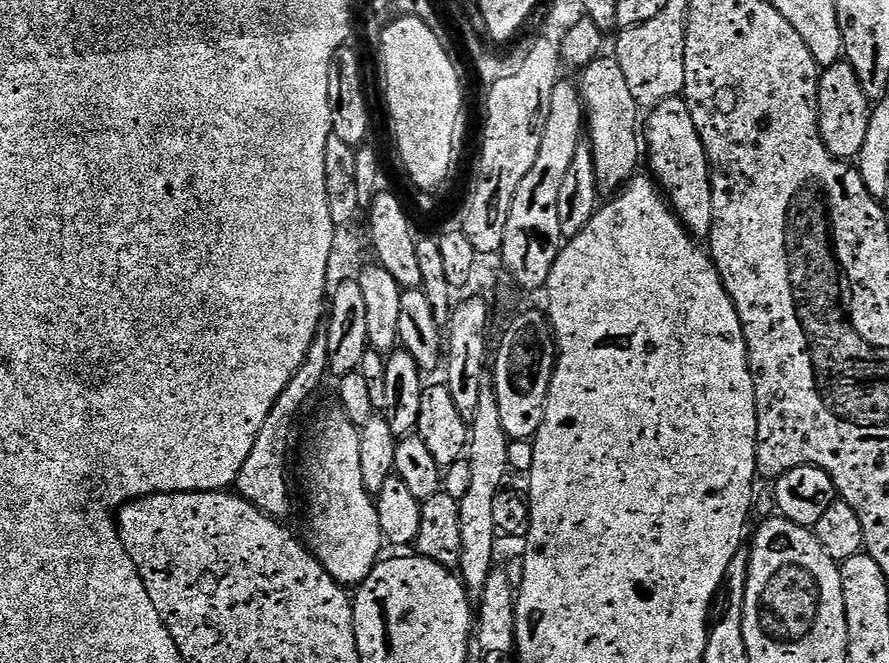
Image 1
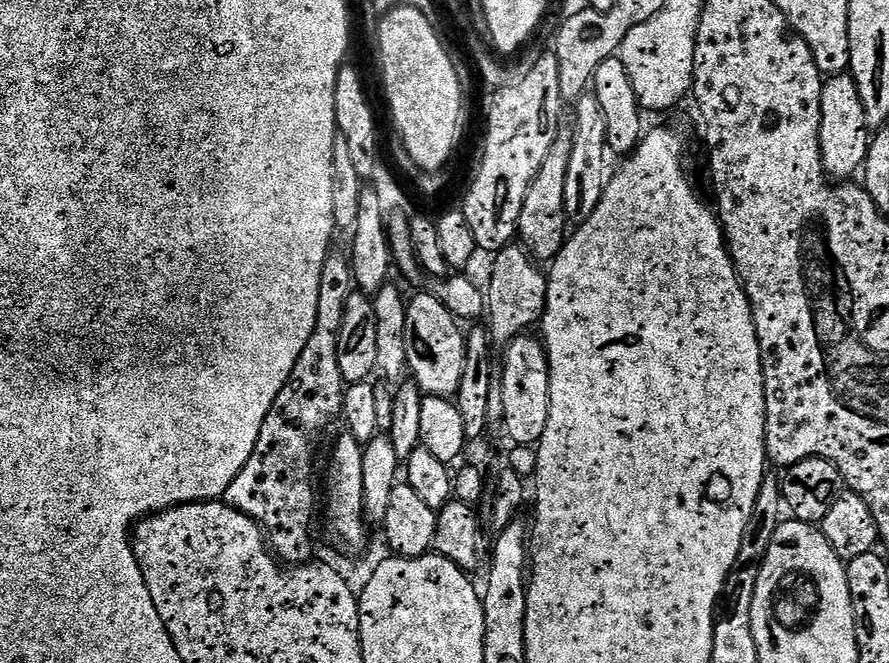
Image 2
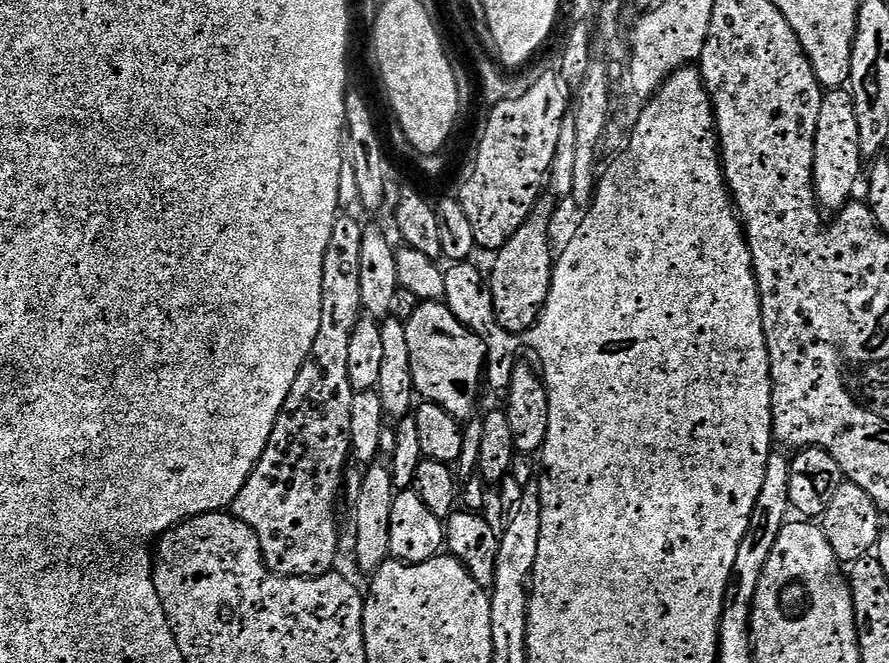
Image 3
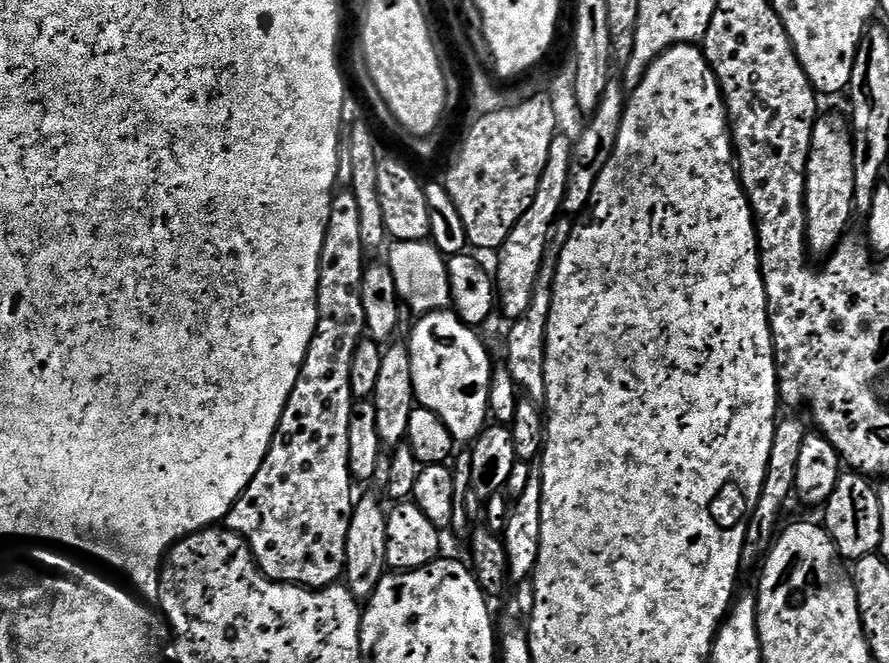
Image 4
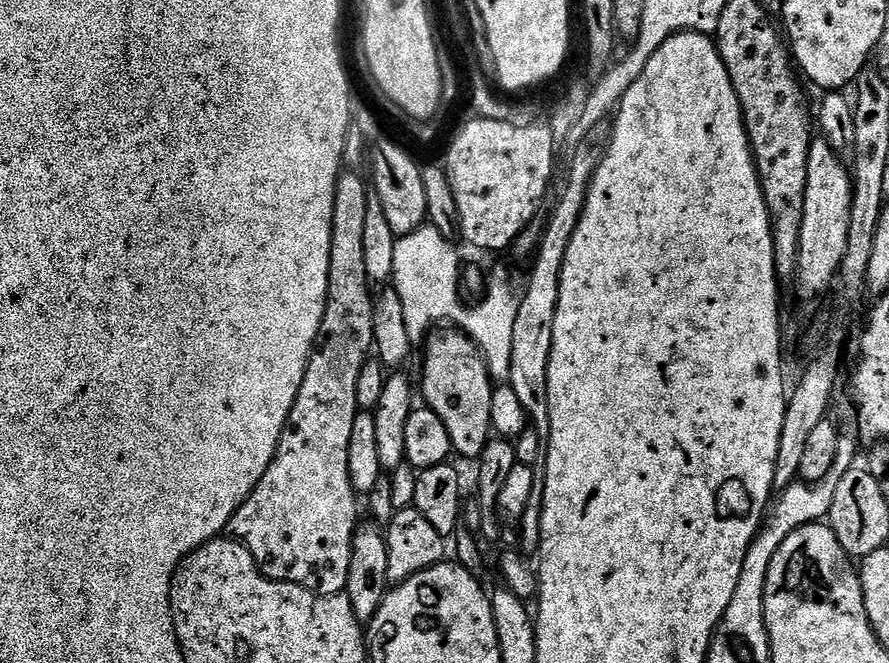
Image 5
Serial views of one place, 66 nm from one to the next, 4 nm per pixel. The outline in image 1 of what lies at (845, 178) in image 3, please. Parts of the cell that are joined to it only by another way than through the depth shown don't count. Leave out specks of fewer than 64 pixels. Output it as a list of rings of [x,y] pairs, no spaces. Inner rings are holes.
[[[849,63],[831,64],[830,67],[823,69],[818,107],[820,137],[824,140],[824,145],[832,151],[837,160],[855,161],[866,142],[872,108],[868,95],[864,92],[863,85],[860,84],[860,76]]]

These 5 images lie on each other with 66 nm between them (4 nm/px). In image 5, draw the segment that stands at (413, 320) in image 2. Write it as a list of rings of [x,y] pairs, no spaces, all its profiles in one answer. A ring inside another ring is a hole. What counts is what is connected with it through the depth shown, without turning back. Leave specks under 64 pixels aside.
[[[440,326],[429,333],[424,362],[425,405],[443,420],[451,435],[453,451],[472,460],[479,459],[492,436],[494,382],[488,366],[468,334],[456,326]]]

